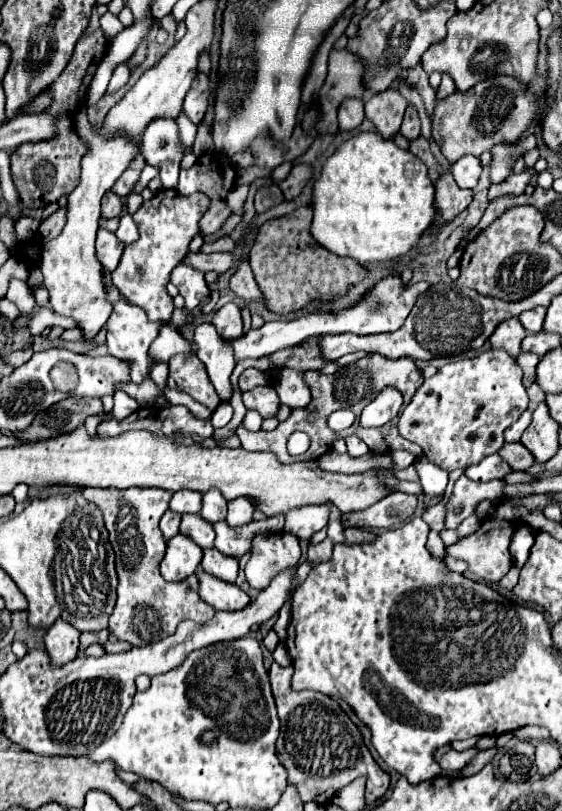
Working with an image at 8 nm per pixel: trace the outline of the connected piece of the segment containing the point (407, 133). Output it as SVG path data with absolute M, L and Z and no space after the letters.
M413 105L407 107L405 111L405 119L403 119L403 125L399 129L399 133L407 139L407 141L413 141L419 137L419 131L421 131L421 121L419 121L419 115L415 111Z

